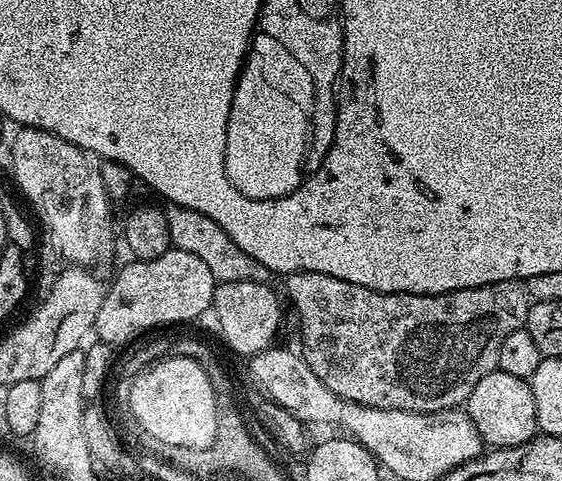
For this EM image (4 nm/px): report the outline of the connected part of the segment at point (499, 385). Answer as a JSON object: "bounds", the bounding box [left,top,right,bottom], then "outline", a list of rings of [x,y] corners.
{"bounds":[466,370,538,448],"outline":[[[495,370],[482,377],[470,393],[466,410],[474,421],[481,440],[489,448],[513,447],[535,439],[538,434],[536,414],[534,413],[534,393],[527,379],[510,377],[510,373]]]}

